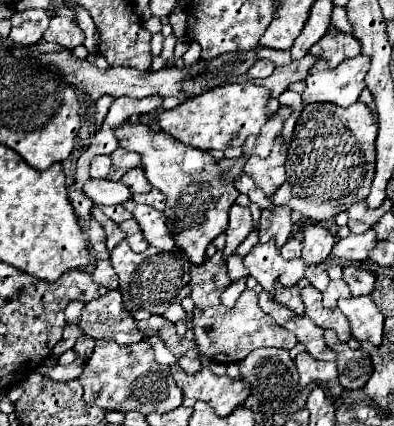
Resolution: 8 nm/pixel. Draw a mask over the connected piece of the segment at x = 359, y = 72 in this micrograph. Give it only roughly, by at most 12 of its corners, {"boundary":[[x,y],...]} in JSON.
{"boundary":[[363,53],[335,69],[317,59],[305,103],[353,105],[371,59]]}

